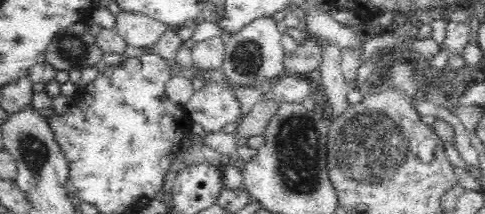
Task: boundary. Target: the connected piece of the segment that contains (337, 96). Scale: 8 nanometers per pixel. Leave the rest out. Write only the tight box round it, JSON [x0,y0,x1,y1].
[319,42,353,119]

